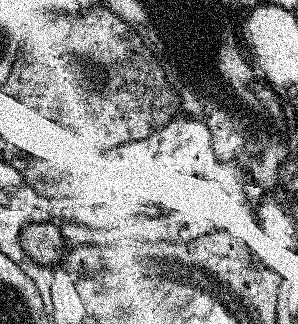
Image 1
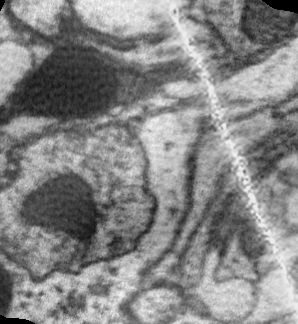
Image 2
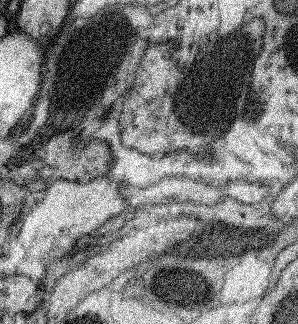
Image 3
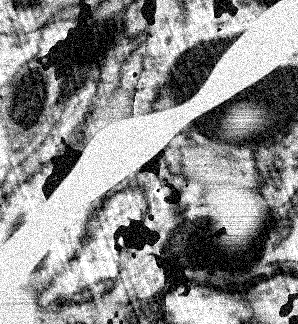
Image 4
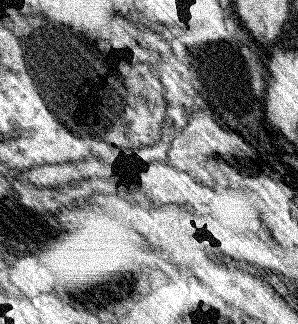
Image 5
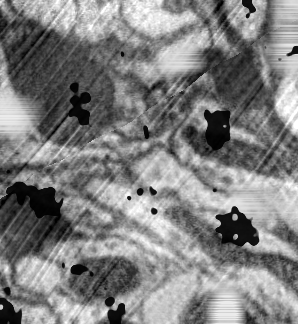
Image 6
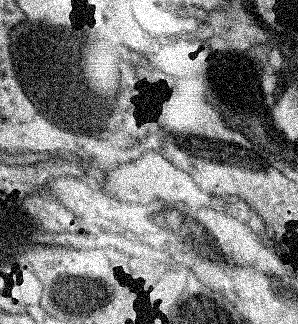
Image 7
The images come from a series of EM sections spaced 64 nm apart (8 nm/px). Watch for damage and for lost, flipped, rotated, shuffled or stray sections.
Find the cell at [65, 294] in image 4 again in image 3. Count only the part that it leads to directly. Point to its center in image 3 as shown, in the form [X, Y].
[71, 209]

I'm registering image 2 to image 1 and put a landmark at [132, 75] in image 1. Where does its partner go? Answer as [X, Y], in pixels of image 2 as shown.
[83, 155]

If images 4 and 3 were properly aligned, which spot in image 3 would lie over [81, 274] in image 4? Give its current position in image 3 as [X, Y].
[49, 219]

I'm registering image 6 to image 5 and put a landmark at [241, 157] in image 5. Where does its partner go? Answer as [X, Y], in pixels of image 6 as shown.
[253, 153]

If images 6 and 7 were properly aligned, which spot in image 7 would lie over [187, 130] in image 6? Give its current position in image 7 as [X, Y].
[182, 137]

